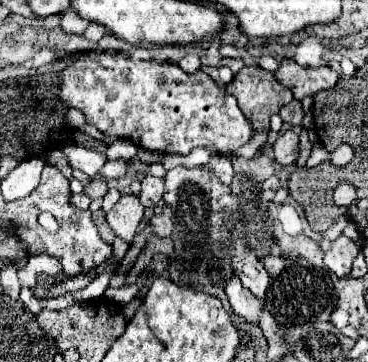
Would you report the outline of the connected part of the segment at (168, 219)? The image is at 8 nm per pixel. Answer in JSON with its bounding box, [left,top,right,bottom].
[151,206,173,238]

